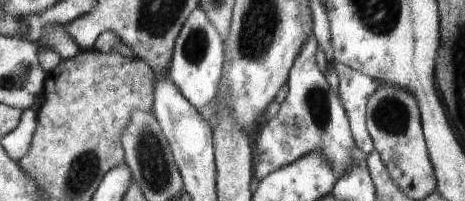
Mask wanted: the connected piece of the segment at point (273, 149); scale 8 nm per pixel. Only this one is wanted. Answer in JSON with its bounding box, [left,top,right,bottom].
[252,32,356,184]

